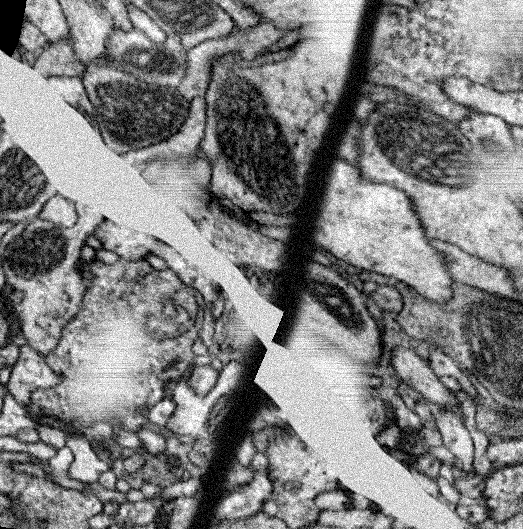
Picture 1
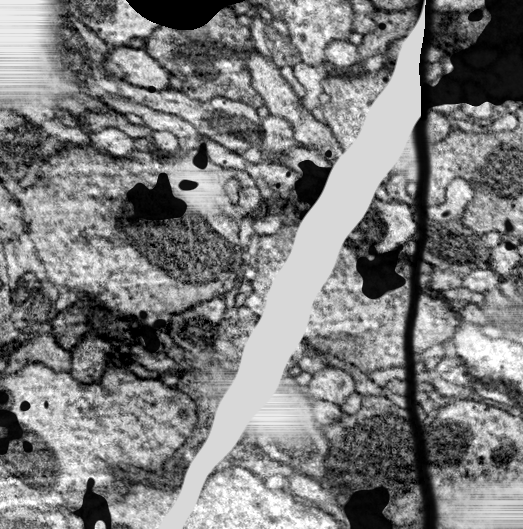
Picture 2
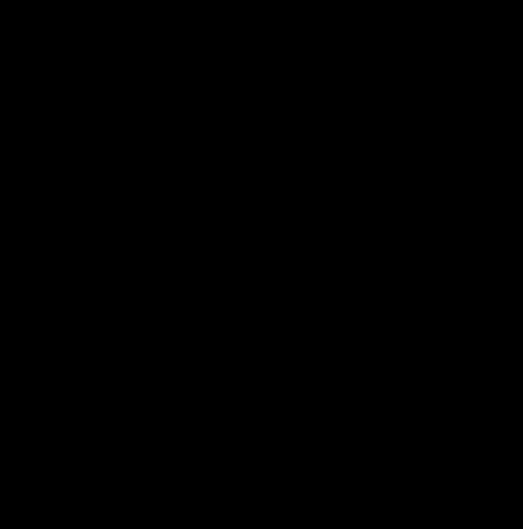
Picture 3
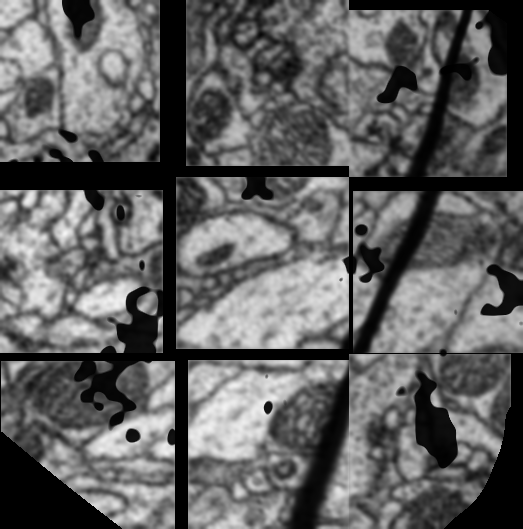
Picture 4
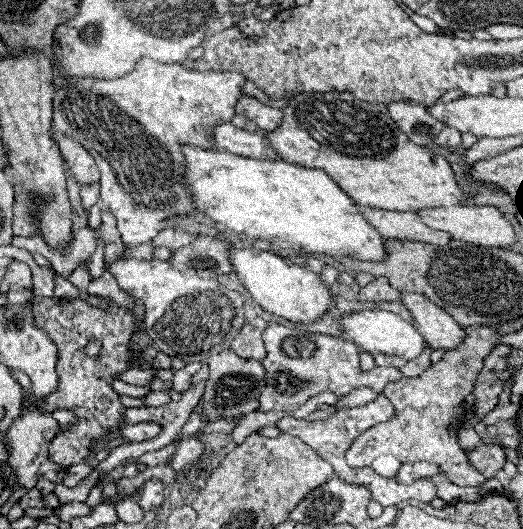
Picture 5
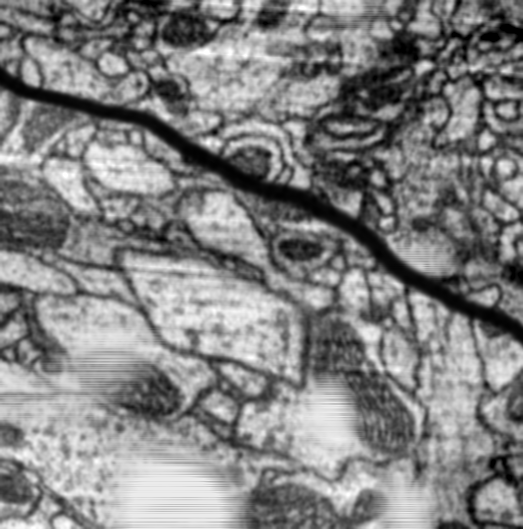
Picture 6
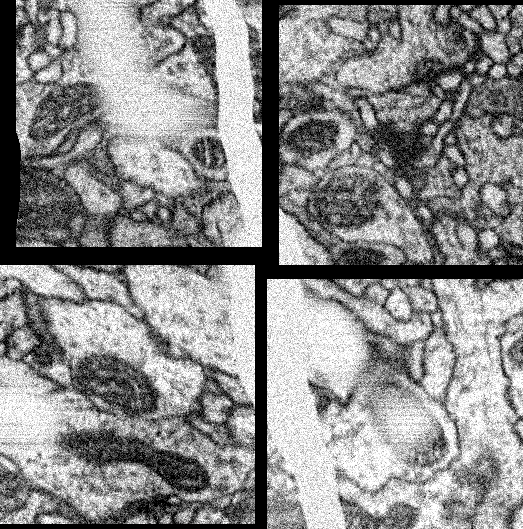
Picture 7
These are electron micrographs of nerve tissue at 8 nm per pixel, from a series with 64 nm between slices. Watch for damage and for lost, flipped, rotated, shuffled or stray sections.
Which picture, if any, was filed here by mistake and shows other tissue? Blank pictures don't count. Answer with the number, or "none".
2

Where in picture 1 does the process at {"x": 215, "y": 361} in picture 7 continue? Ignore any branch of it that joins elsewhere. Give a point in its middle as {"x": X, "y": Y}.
{"x": 366, "y": 225}

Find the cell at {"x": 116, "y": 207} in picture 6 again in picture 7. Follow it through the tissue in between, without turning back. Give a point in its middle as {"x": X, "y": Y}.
{"x": 134, "y": 195}

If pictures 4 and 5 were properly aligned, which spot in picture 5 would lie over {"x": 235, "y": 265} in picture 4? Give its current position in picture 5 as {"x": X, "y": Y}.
{"x": 305, "y": 271}

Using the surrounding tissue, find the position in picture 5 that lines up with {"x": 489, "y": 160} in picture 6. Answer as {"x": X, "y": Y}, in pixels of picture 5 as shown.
{"x": 4, "y": 407}

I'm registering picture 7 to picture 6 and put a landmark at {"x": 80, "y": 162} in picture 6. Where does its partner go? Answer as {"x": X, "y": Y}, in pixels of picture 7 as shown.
{"x": 94, "y": 149}

